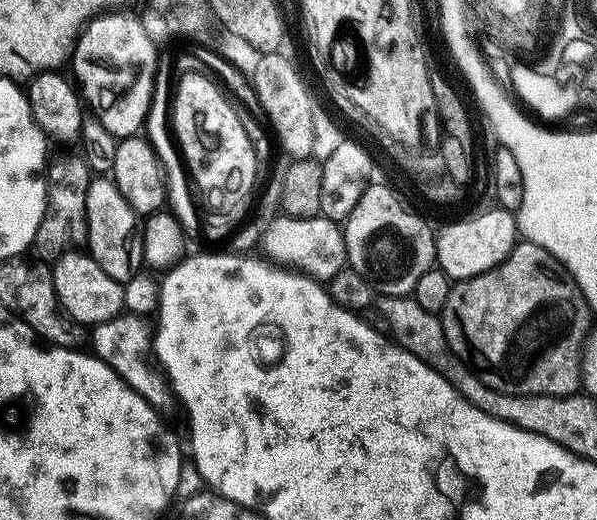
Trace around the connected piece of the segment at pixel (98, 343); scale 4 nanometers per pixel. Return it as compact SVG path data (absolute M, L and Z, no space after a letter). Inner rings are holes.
M123 315L114 321L106 321L94 326L90 330L92 345L90 348L94 356L105 362L119 377L125 378L127 385L133 387L137 395L141 395L149 404L163 411L166 410L167 404L172 404L173 394L163 375L153 368L149 360L149 325L147 329L143 321L146 320L139 315ZM147 357L149 362L147 362Z

